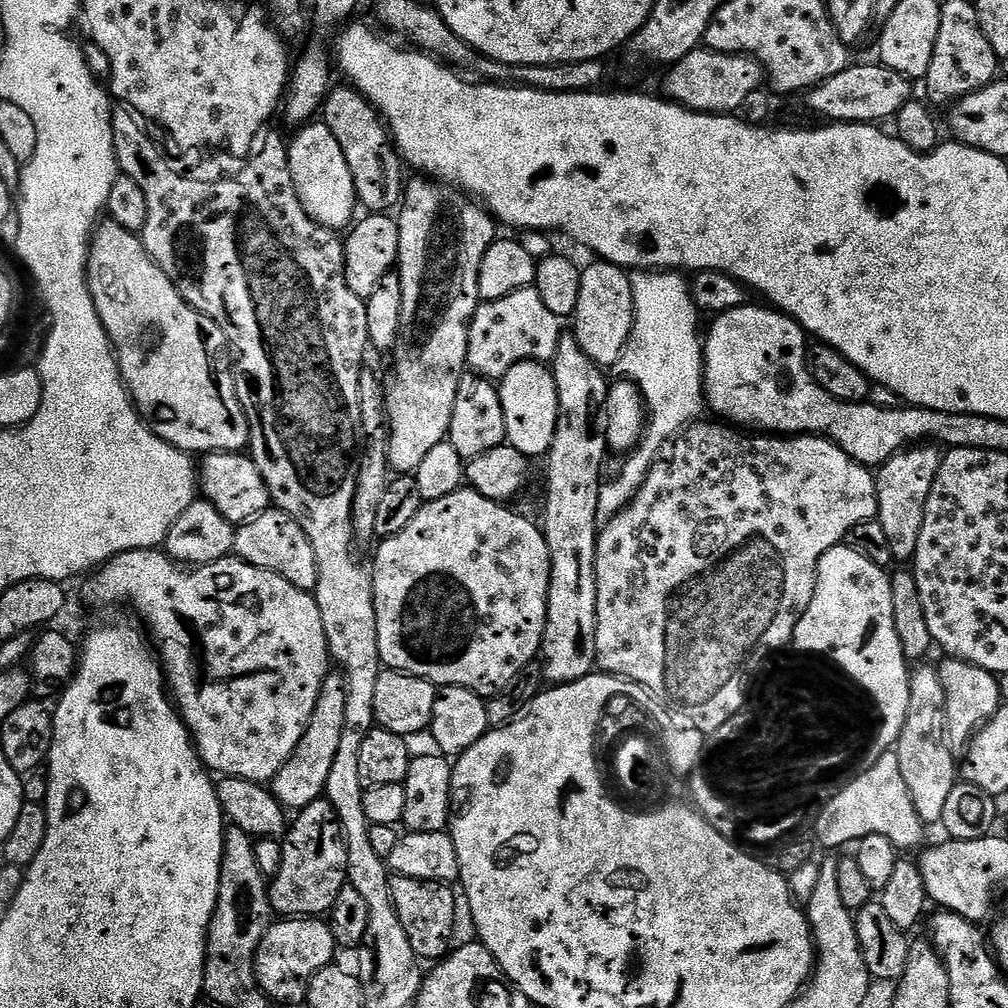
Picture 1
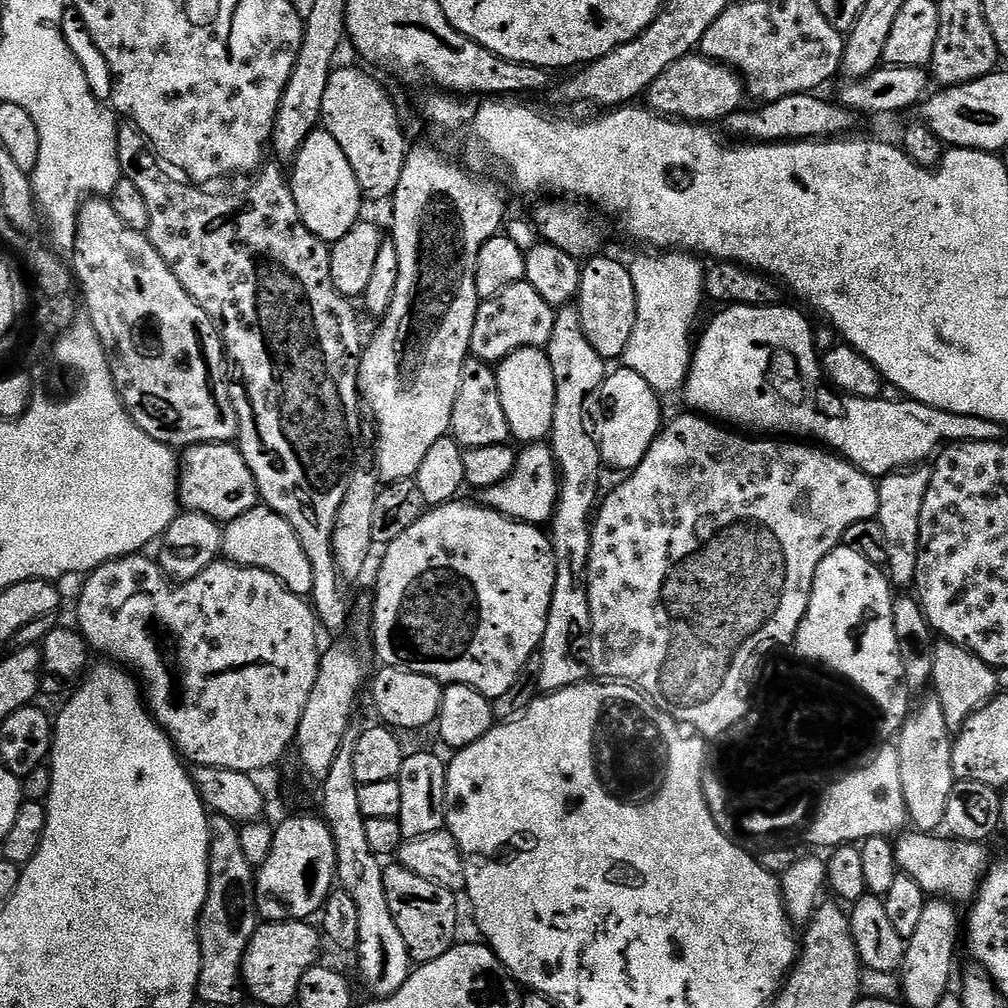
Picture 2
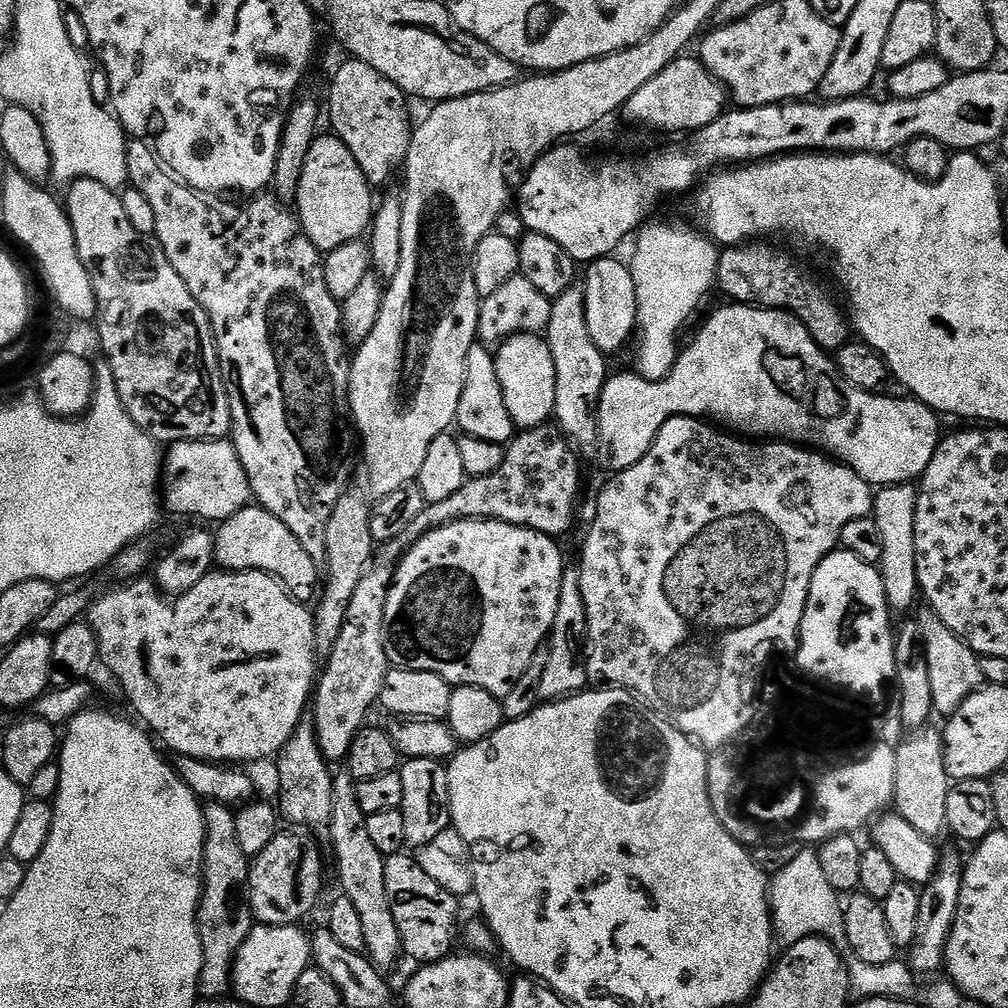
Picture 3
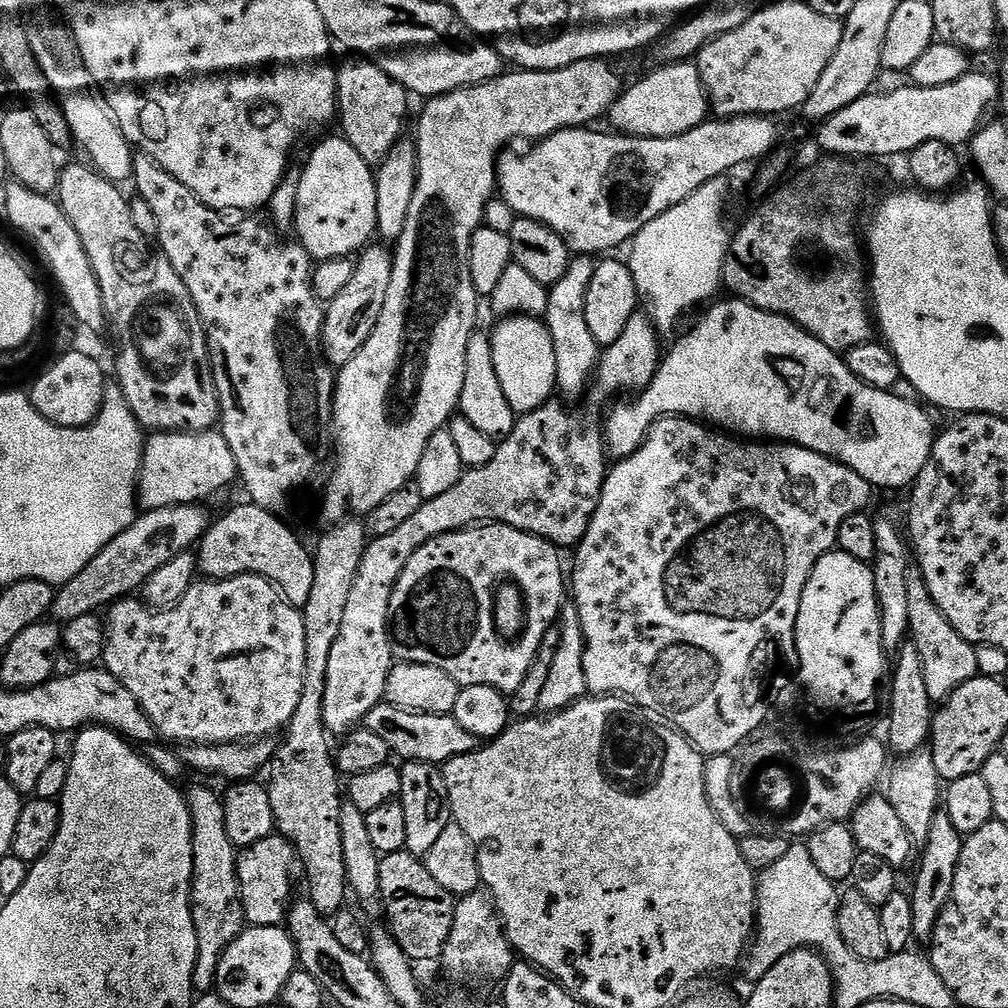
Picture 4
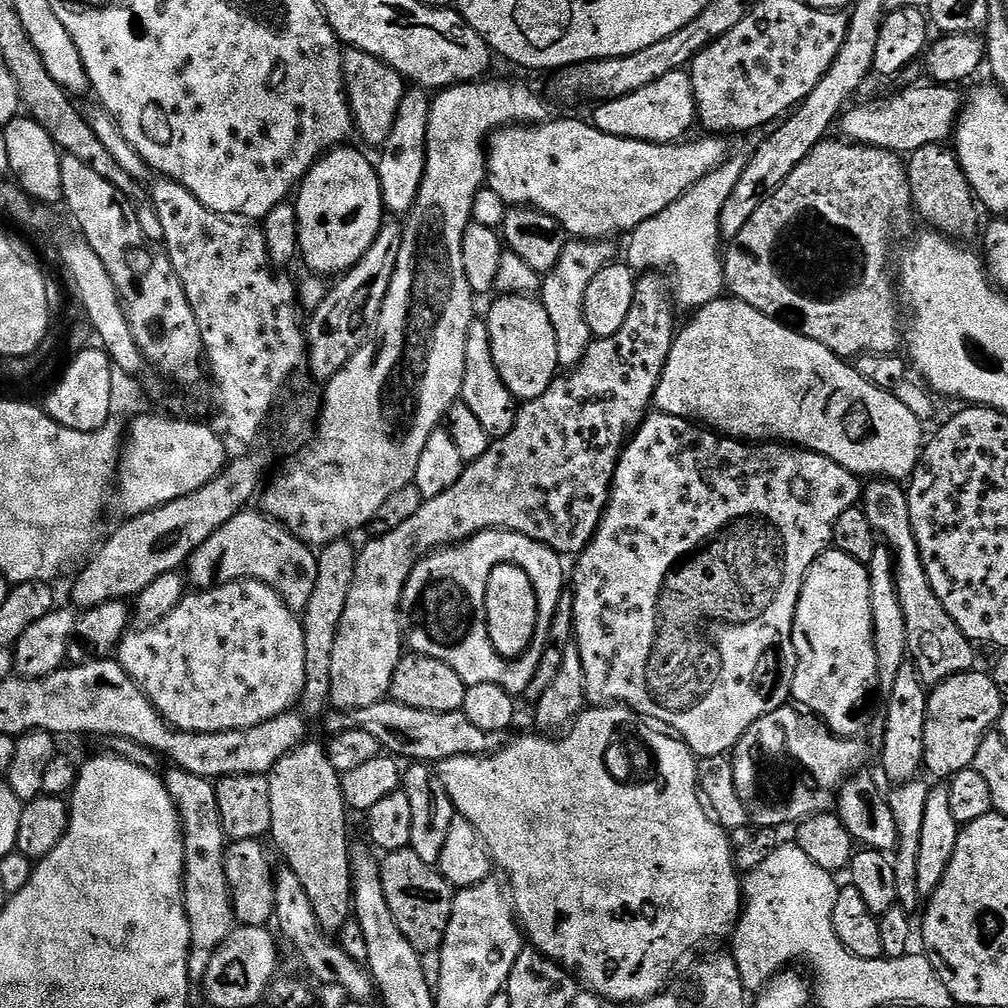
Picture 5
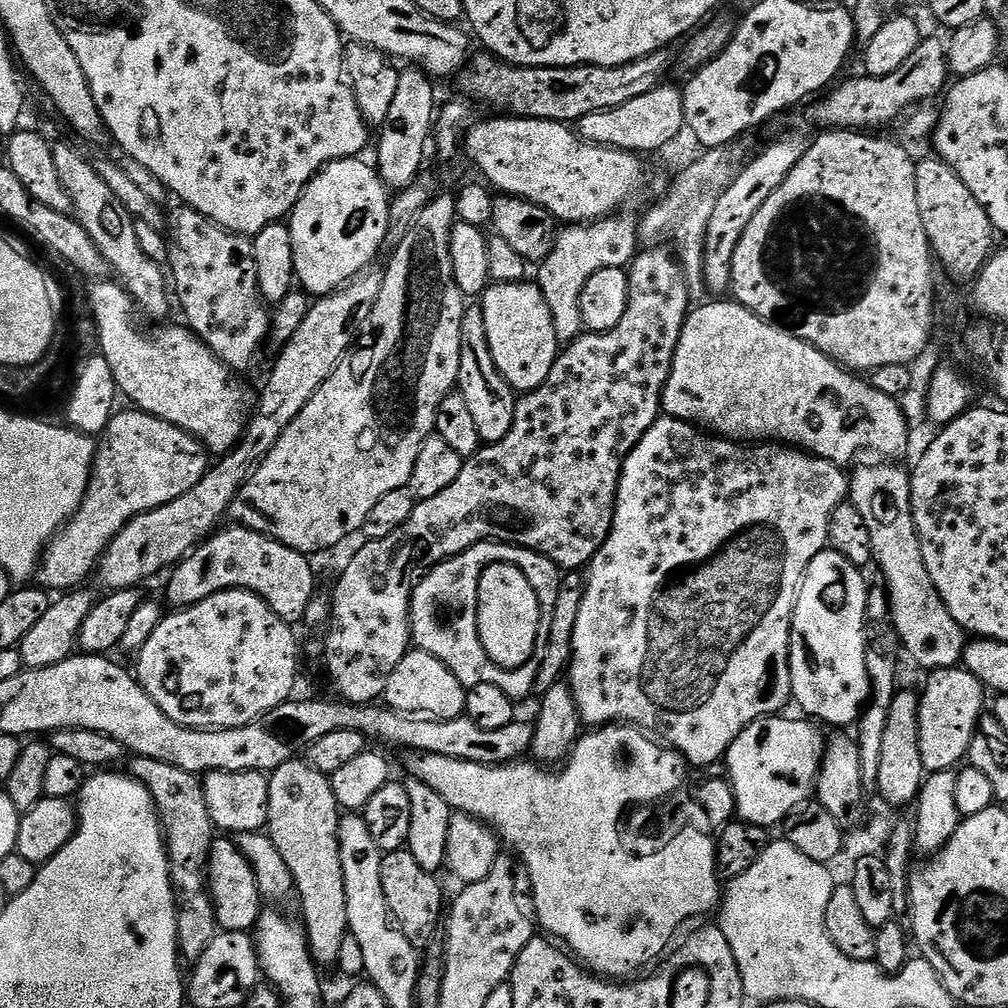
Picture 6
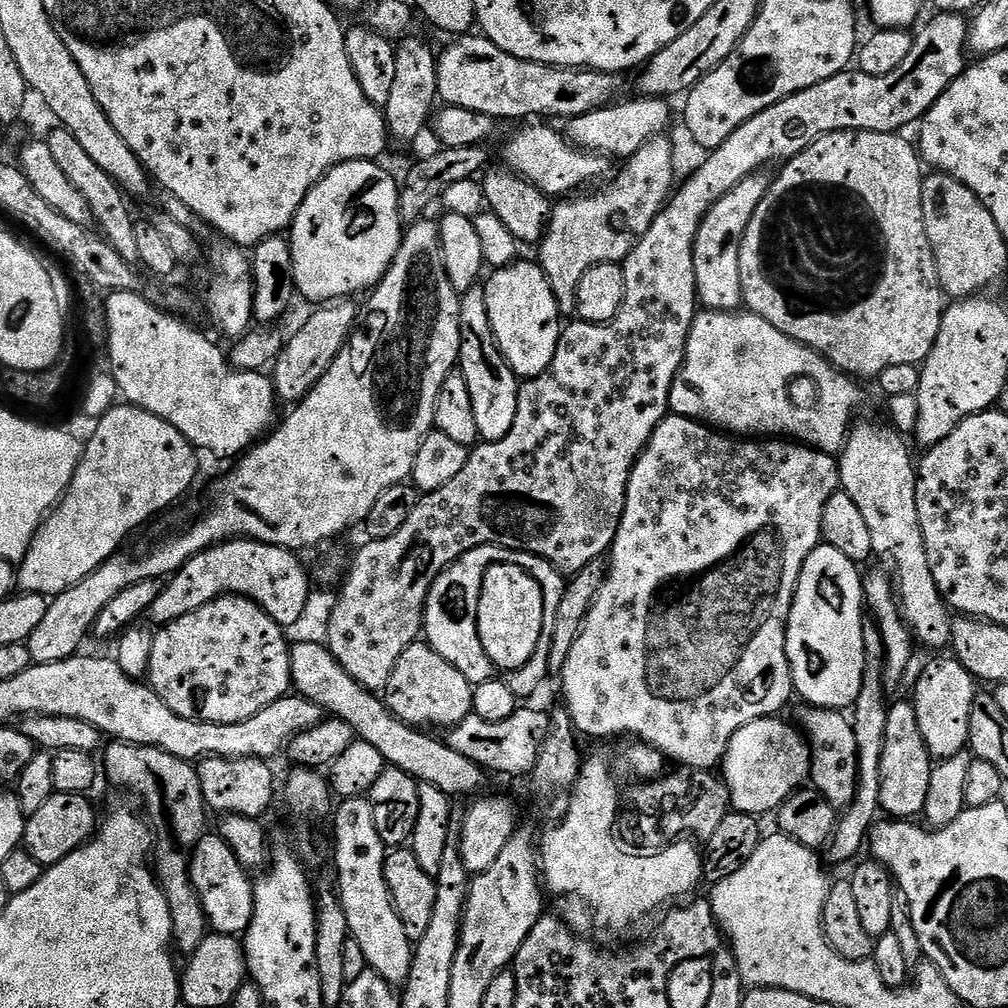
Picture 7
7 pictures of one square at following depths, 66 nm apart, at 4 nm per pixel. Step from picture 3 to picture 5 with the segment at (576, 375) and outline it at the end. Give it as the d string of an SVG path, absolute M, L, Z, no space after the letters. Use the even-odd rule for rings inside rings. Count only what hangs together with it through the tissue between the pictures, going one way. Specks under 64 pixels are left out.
M569 239L562 250L562 258L558 258L558 266L554 266L554 270L543 277L538 299L550 314L550 324L554 326L554 336L558 338L558 362L561 369L575 368L592 345L594 337L584 317L586 290L590 282L594 282L594 277L617 259L615 250L608 244L611 243L604 240Z

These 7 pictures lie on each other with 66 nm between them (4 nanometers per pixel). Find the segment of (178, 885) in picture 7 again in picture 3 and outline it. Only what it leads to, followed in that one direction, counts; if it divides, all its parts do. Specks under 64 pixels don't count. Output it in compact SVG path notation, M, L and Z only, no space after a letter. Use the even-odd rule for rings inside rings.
M203 805L204 811L204 867L200 904L196 907L196 925L202 942L202 970L199 995L206 1000L222 1000L232 987L232 959L246 942L254 927L252 912L244 895L248 886L249 857L238 846L236 812L229 805Z

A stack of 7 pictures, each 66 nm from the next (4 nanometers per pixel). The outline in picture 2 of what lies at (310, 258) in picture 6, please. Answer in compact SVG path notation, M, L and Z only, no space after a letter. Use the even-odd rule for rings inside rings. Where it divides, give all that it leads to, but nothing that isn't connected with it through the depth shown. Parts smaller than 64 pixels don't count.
M317 130L306 138L306 142L302 142L302 150L290 168L290 183L302 222L306 222L318 238L335 242L361 223L360 207L365 207L366 201L360 193L358 178L354 178L354 170L346 154L342 154L342 146L338 146L328 132Z

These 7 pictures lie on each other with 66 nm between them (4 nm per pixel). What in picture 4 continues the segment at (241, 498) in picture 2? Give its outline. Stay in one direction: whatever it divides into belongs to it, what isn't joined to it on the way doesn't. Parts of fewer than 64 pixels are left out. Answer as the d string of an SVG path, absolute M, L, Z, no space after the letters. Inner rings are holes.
M219 431L152 432L144 442L138 500L148 510L208 502L211 496L218 495L223 488L230 487L232 483L237 483L237 480L236 459L226 442L226 438Z

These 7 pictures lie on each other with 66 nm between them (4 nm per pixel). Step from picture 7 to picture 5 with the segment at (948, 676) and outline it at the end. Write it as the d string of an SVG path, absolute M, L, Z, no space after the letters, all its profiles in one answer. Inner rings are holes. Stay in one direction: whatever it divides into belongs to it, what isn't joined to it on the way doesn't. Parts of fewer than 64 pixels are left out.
M987 671L963 672L940 681L928 694L923 767L943 778L951 778L973 767L982 738L999 721L1000 711L1005 707L1006 697L1000 693Z

